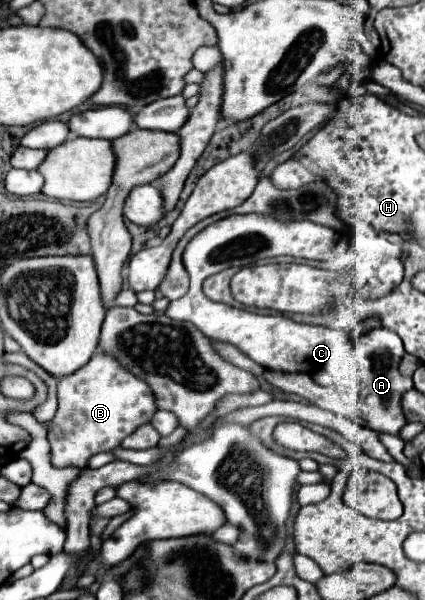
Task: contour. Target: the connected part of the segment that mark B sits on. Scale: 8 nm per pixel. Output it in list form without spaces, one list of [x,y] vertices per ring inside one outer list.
[[[96,352],[82,370],[76,370],[74,374],[58,382],[58,410],[48,424],[48,444],[50,444],[52,466],[58,466],[58,468],[72,466],[80,470],[86,468],[90,456],[100,452],[112,452],[114,448],[118,448],[126,436],[130,436],[142,424],[148,424],[156,414],[156,410],[158,410],[156,396],[142,378],[126,370],[122,362],[114,358],[110,352]]]

